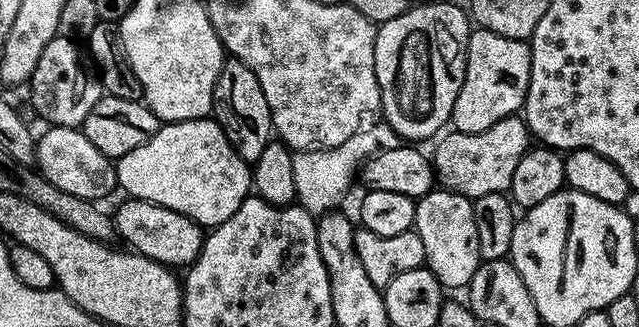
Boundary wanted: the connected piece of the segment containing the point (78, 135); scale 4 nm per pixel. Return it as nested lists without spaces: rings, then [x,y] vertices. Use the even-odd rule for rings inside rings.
[[[73,126],[46,127],[47,131],[38,135],[35,144],[34,165],[49,184],[57,184],[69,196],[81,196],[92,200],[100,200],[117,186],[115,162],[107,158],[83,135],[82,129]]]

